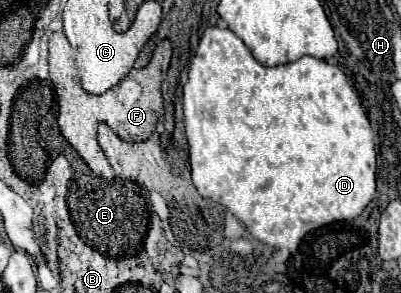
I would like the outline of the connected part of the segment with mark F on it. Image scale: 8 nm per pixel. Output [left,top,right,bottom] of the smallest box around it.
[49,32,172,180]

